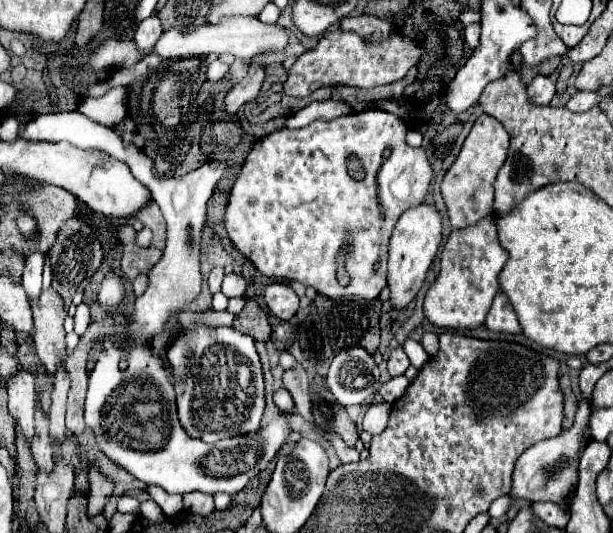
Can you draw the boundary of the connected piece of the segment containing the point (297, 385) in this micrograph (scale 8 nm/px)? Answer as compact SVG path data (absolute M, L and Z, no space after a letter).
M296 364L294 368L290 370L284 370L282 374L282 382L284 382L284 388L292 394L292 400L294 400L294 406L296 406L296 412L308 420L312 426L314 424L314 418L310 414L310 394L308 394L308 376L304 372L304 368L300 364Z

